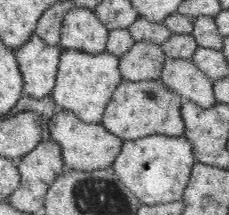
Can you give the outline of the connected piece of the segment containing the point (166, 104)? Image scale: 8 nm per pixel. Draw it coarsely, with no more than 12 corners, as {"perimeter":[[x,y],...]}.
{"perimeter":[[123,78],[101,124],[124,141],[184,135],[184,98]]}

